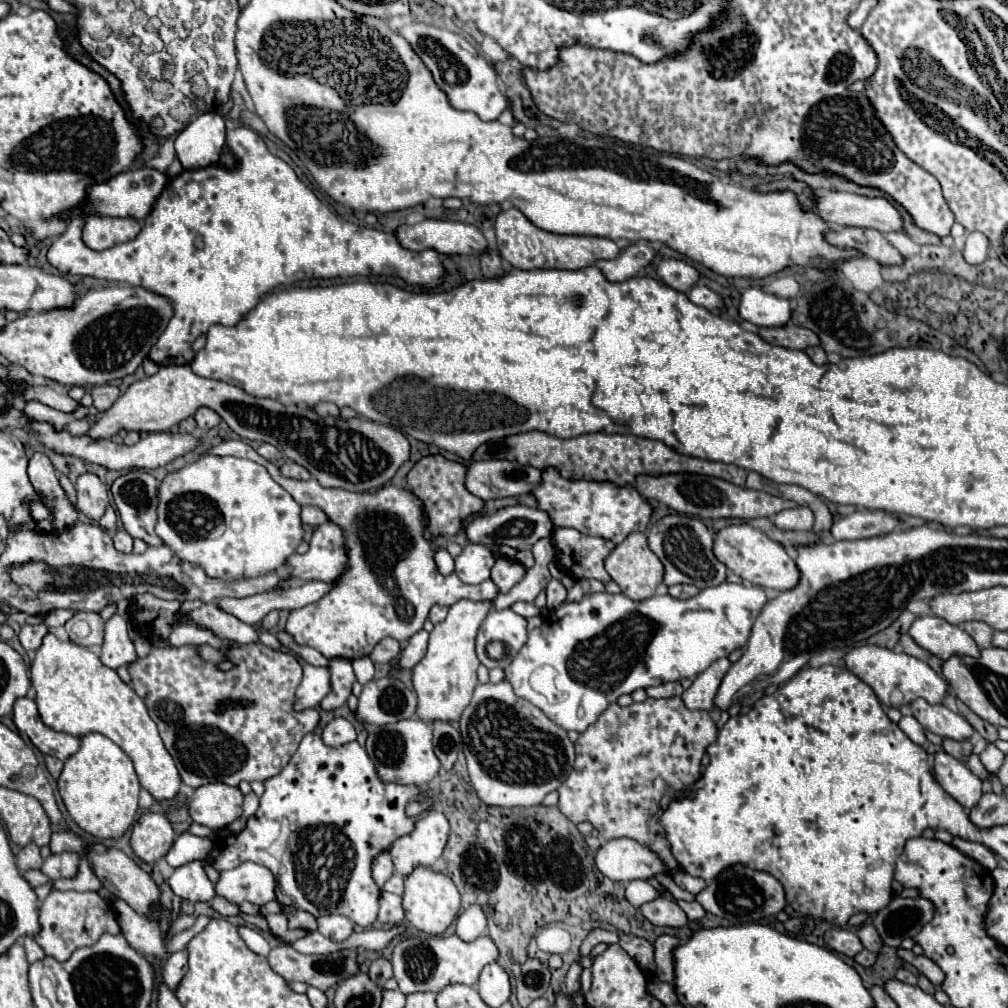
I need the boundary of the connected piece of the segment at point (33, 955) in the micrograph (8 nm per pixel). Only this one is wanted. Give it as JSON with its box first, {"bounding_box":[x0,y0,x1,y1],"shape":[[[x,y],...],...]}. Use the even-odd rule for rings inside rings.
{"bounding_box":[22,938,46,962],"shape":[[[24,938],[22,946],[24,946],[26,954],[28,954],[28,962],[36,962],[36,960],[42,960],[46,956],[44,950],[40,948],[40,944],[34,938]]]}

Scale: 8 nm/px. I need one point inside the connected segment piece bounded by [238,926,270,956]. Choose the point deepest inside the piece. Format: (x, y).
(254, 940)

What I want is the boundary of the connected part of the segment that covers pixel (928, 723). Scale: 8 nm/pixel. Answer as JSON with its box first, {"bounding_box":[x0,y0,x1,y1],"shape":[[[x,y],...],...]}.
{"bounding_box":[910,698,974,740],"shape":[[[916,698],[910,702],[910,712],[924,730],[930,730],[942,738],[966,740],[974,734],[974,728],[966,722],[966,718],[954,714],[944,704],[928,704],[924,698]]]}

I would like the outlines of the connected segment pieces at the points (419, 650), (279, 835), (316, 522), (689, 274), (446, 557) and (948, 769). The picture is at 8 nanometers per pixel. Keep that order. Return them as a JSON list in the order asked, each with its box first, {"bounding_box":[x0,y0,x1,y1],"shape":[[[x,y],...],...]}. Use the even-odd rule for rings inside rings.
[{"bounding_box":[400,630,428,668],"shape":[[[420,630],[416,632],[410,640],[408,646],[404,648],[402,656],[400,656],[400,668],[414,668],[426,654],[426,646],[428,646],[428,632]]]},{"bounding_box":[210,732,420,928],"shape":[[[314,732],[302,738],[288,766],[278,776],[264,780],[264,786],[266,790],[260,796],[258,812],[248,818],[248,824],[240,834],[226,834],[214,842],[210,864],[216,870],[230,870],[246,860],[264,864],[278,880],[278,902],[302,908],[316,918],[324,914],[342,914],[354,924],[370,928],[376,922],[380,902],[380,888],[372,878],[372,858],[388,850],[396,838],[408,834],[414,828],[418,818],[406,818],[404,806],[406,802],[420,796],[420,788],[382,782],[366,750],[356,740],[340,748],[332,748],[326,746]],[[276,840],[278,844],[282,842],[280,860],[270,852],[270,846]]]},{"bounding_box":[300,506,328,526],"shape":[[[304,506],[300,518],[302,518],[302,524],[306,524],[306,526],[320,526],[328,520],[326,514],[316,506]]]},{"bounding_box":[657,258,700,292],"shape":[[[676,258],[662,260],[657,267],[657,274],[660,274],[662,282],[672,286],[678,292],[688,292],[700,278],[698,270],[692,264]]]},{"bounding_box":[434,548,454,574],"shape":[[[436,548],[434,558],[436,558],[436,566],[438,566],[438,570],[440,570],[442,574],[454,572],[454,560],[452,560],[452,556],[446,552],[446,548]]]},{"bounding_box":[934,752,982,810],"shape":[[[936,752],[934,774],[938,782],[942,782],[942,788],[964,808],[970,810],[980,800],[982,780],[972,774],[962,760],[956,760],[946,752]]]}]

